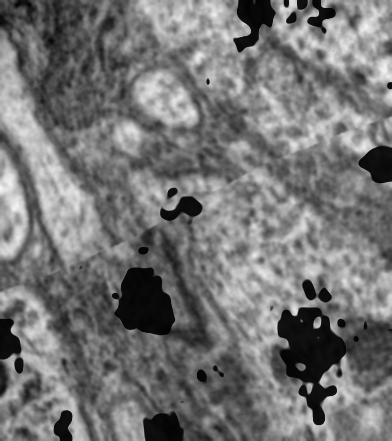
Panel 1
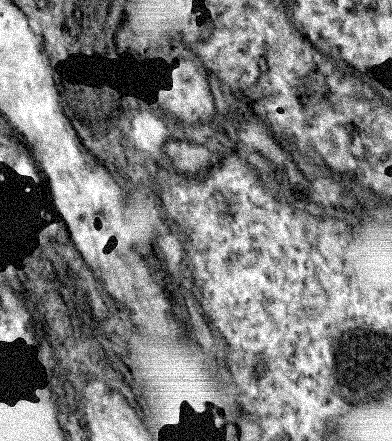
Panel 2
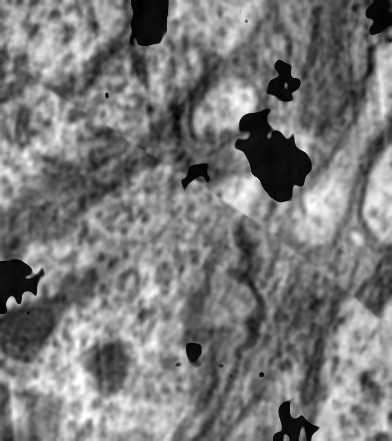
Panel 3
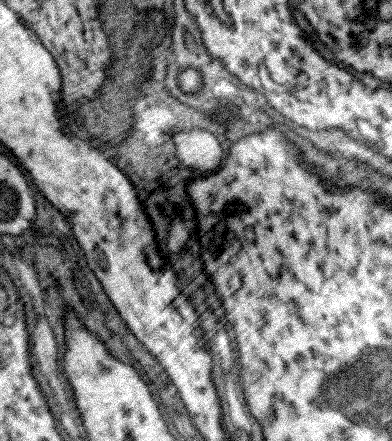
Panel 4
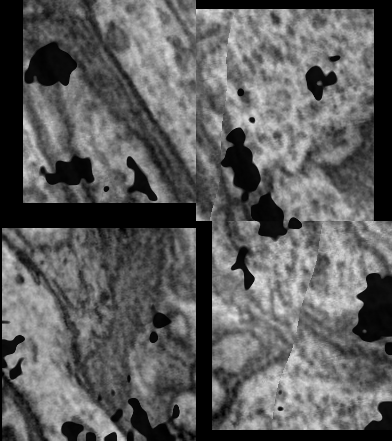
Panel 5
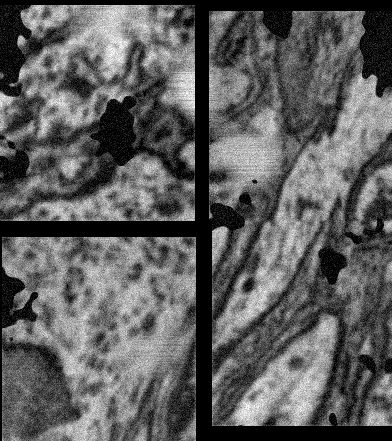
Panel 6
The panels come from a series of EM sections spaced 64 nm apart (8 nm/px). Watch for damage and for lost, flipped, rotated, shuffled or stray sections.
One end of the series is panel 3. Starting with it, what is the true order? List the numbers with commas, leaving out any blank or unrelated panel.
3, 1, 2, 6, 4, 5

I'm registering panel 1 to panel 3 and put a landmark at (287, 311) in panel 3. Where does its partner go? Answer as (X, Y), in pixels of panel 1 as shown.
(107, 315)

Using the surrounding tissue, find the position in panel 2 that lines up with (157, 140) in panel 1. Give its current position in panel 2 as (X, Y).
(178, 137)

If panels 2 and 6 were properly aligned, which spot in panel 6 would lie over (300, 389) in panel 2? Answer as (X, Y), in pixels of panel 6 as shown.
(94, 403)

